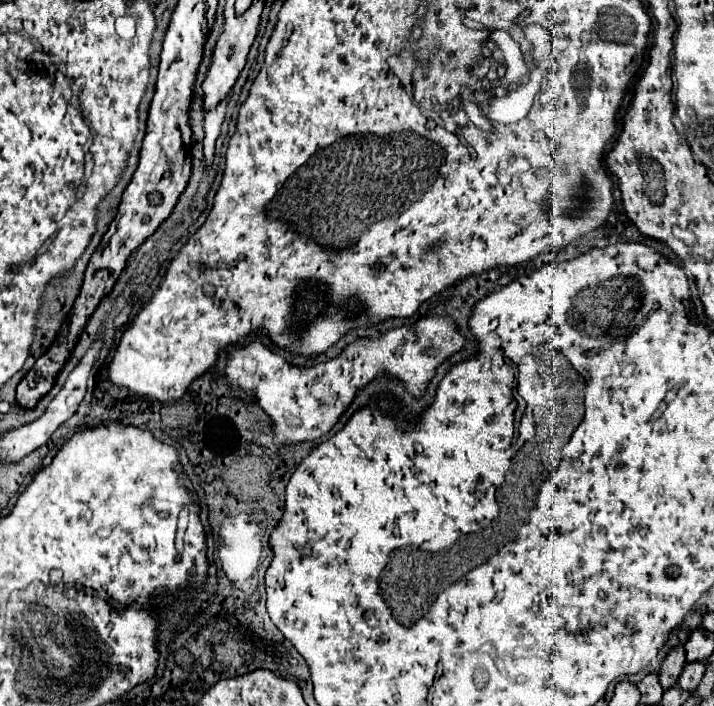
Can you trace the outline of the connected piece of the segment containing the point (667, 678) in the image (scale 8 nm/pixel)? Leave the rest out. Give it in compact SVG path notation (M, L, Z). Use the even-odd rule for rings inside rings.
M675 646L675 648L667 654L667 658L663 660L661 670L659 670L659 682L661 682L661 686L663 686L665 690L677 682L681 670L683 670L683 666L685 666L685 662L687 662L687 658L685 658L685 648L683 648L683 646Z

